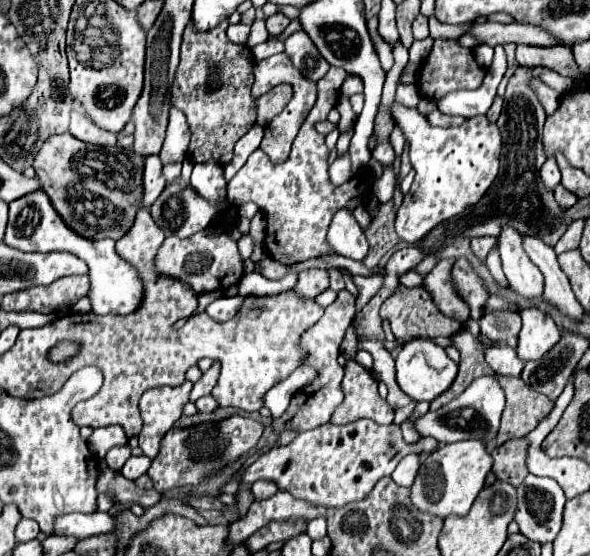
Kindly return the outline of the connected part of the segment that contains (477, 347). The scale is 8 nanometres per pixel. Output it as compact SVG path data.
M453 337L453 341L455 341L455 347L459 349L459 353L461 353L459 373L457 373L453 385L431 403L431 409L439 409L441 405L449 403L453 397L463 393L465 387L473 379L477 379L481 375L495 375L495 371L485 361L485 353L483 353L481 341L463 341L463 339L455 339L455 337Z

